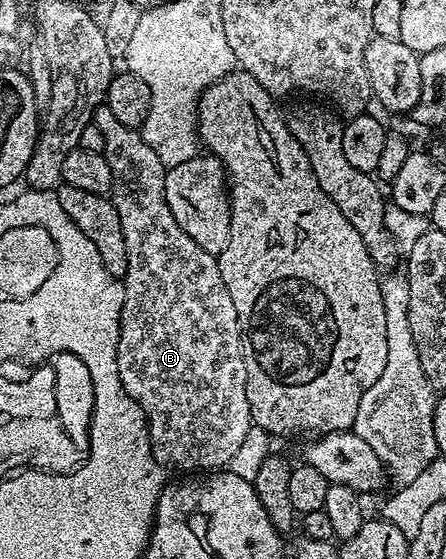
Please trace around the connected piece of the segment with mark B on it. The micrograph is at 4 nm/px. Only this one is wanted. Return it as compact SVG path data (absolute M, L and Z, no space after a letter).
M101 107L94 113L92 121L104 134L105 158L108 166L112 166L112 186L108 193L116 206L116 214L120 214L120 226L124 226L124 246L128 246L128 270L124 277L126 285L126 297L120 314L120 338L118 339L118 353L116 354L116 366L120 374L120 382L124 390L138 403L140 410L146 415L146 429L150 431L150 445L156 462L167 470L175 468L178 474L202 474L207 470L222 470L230 465L232 456L247 437L252 425L250 419L250 407L248 406L248 394L246 393L246 367L242 357L242 331L236 318L236 306L232 306L232 298L228 294L228 286L224 286L224 278L220 278L220 266L217 255L192 242L188 234L172 218L172 210L168 210L168 202L164 194L164 182L168 169L156 158L156 150L144 142L141 131L136 128L126 128L112 114L108 107Z

